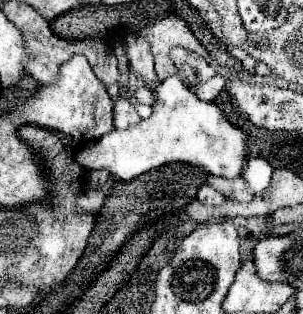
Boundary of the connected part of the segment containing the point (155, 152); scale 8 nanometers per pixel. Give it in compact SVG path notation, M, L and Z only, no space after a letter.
M178 76L166 78L154 94L156 100L152 104L154 112L150 118L130 130L112 130L86 144L76 154L76 162L86 170L108 170L120 180L132 180L168 162L202 166L206 172L222 178L240 176L246 160L246 130L230 124L214 102L200 100Z

